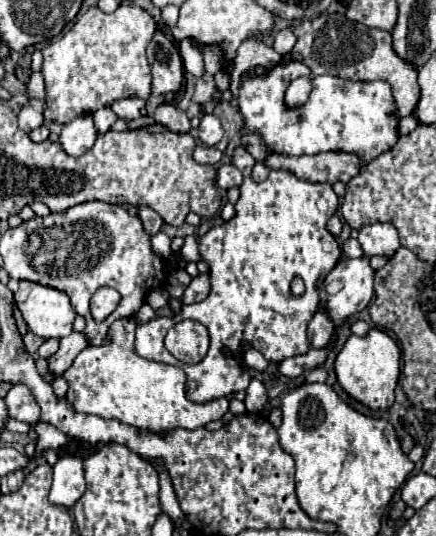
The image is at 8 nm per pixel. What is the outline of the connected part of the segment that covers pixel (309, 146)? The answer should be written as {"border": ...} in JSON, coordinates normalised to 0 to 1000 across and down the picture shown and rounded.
{"border":[[[644,116],[603,146],[562,149],[548,164],[548,201],[562,235],[594,246],[622,284],[658,291],[732,287],[759,280],[814,284],[842,306],[869,287],[897,280],[911,269],[911,220],[901,216],[906,194],[897,160],[888,153],[810,153],[773,142],[713,146],[713,175],[695,198],[663,201],[654,194],[654,168],[667,149],[709,142],[709,127],[690,116]]]}

